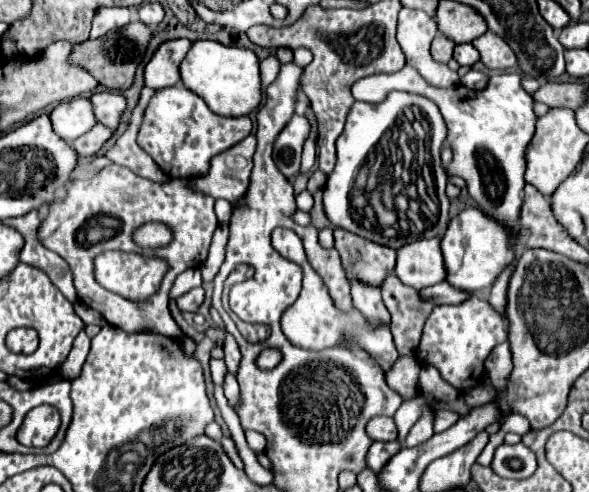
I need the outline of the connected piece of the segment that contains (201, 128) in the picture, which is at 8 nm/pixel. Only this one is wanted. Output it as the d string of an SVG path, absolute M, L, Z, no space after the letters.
M184 84L162 88L154 94L144 114L144 122L138 134L138 144L152 156L152 160L170 178L196 178L206 176L210 170L210 160L244 140L252 132L250 116L226 118L214 114L206 102L188 90Z

